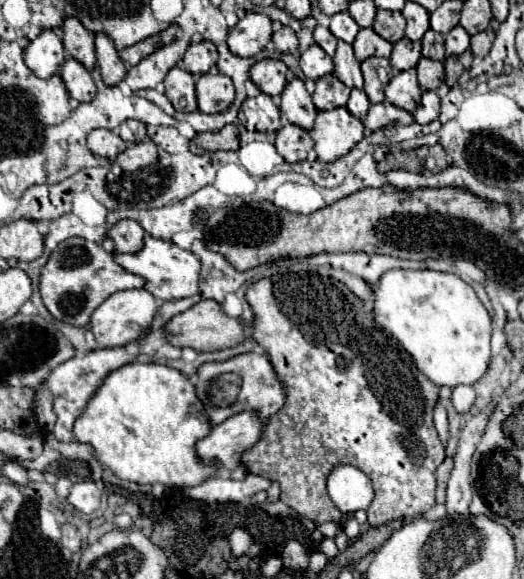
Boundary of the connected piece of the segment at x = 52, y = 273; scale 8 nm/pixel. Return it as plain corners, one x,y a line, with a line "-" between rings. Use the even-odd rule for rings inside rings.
71,238
61,242
51,254
49,262
43,266
39,282
43,304
53,314
53,318
81,328
89,326
93,310
101,306
111,294
133,288
143,288
143,278
123,270
113,260
113,254
105,252
101,244
87,242
83,238

